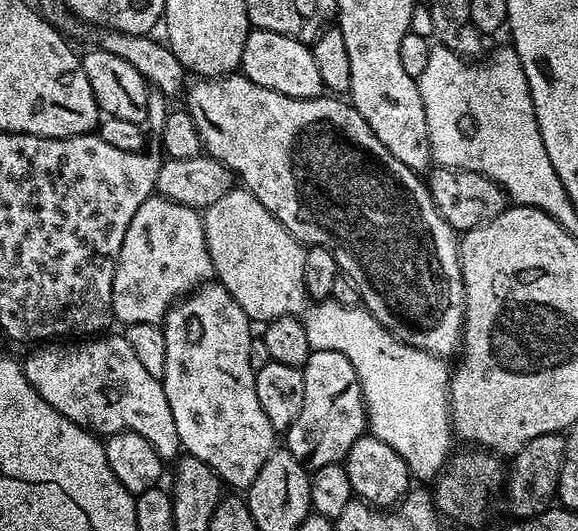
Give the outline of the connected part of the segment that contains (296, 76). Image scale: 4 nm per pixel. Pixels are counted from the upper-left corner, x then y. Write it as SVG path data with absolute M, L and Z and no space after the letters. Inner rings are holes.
M266 28L250 29L245 37L241 52L240 73L263 88L271 88L283 96L292 98L320 98L323 87L319 80L319 70L315 68L312 49L301 43L300 37L292 33L280 34Z

